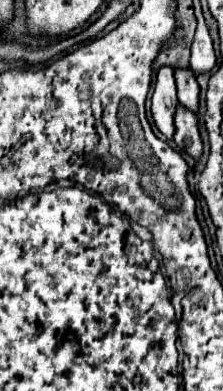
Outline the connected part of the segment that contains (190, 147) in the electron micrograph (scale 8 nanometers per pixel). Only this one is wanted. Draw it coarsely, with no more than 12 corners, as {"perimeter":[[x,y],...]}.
{"perimeter":[[177,108],[175,144],[191,158],[203,154],[199,120],[193,112]]}

